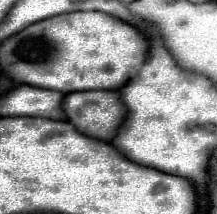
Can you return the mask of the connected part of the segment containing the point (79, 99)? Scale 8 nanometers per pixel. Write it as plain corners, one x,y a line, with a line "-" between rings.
96,90
96,92
66,96
68,122
90,138
110,142
118,126
122,124
124,114
126,108
120,102
120,94
112,90

